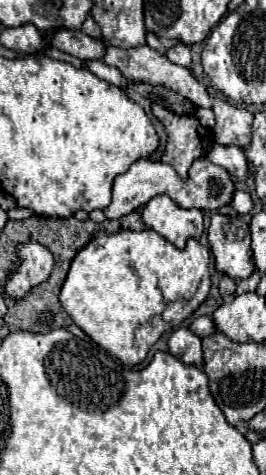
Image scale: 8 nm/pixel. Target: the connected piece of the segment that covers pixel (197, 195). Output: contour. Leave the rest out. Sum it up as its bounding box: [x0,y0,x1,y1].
[104,157,236,219]

